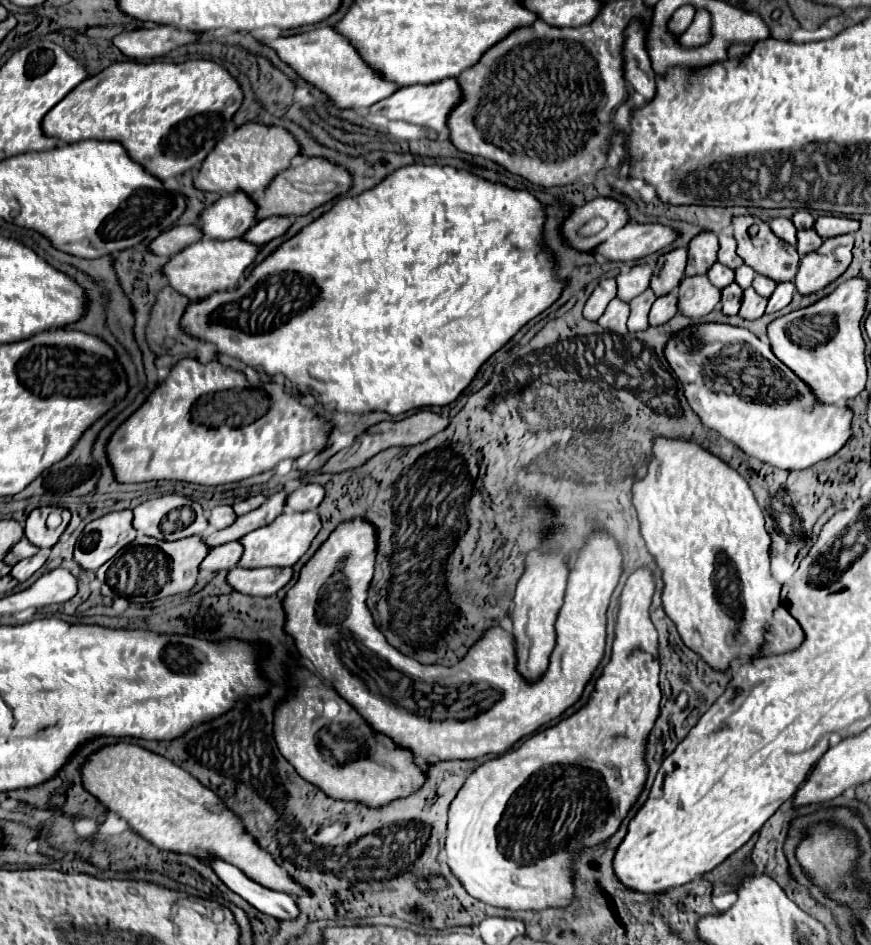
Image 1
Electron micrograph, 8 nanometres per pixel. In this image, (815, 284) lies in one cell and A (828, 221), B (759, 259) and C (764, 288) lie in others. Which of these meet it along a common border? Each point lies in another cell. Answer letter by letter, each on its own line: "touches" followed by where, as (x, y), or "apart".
A: touches (838, 235)
B: touches (797, 269)
C: apart

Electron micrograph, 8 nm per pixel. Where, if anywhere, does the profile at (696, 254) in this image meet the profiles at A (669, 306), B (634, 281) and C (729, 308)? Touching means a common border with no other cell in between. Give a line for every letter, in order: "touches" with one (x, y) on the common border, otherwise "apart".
A: apart
B: apart
C: apart

